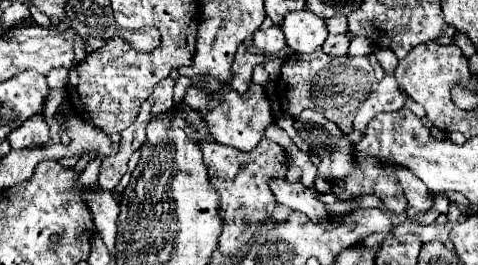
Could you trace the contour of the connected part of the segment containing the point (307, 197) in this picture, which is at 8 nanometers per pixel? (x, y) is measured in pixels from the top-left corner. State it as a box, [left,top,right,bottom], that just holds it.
[270,179,330,221]

